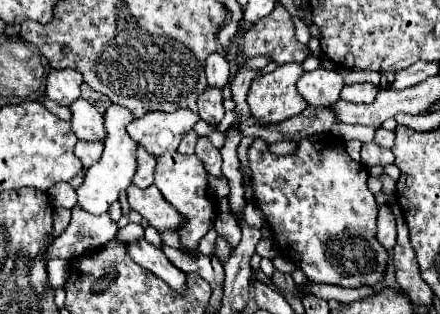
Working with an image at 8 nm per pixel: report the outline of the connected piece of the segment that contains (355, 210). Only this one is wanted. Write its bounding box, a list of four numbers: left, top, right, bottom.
[248,136,388,288]

